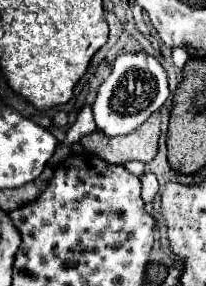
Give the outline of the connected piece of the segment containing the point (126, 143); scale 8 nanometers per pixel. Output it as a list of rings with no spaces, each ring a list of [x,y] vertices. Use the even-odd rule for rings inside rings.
[[[153,113],[137,131],[123,135],[123,137],[103,137],[101,133],[85,135],[79,143],[95,157],[101,157],[111,163],[127,163],[127,161],[141,161],[149,163],[157,155],[157,141],[159,141],[159,125],[161,115]]]

